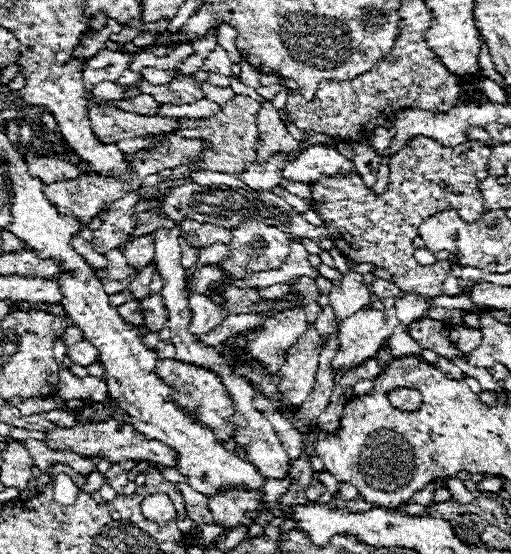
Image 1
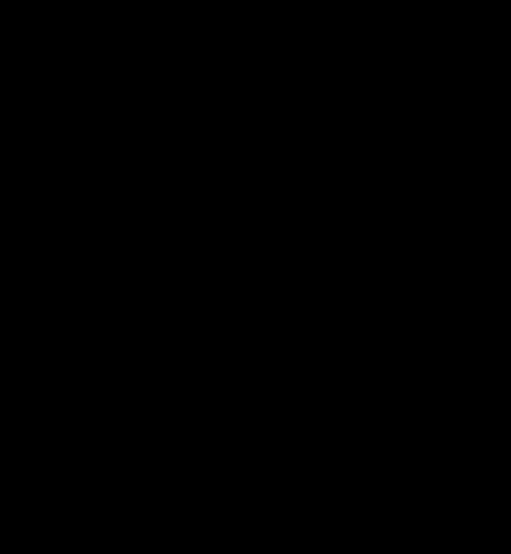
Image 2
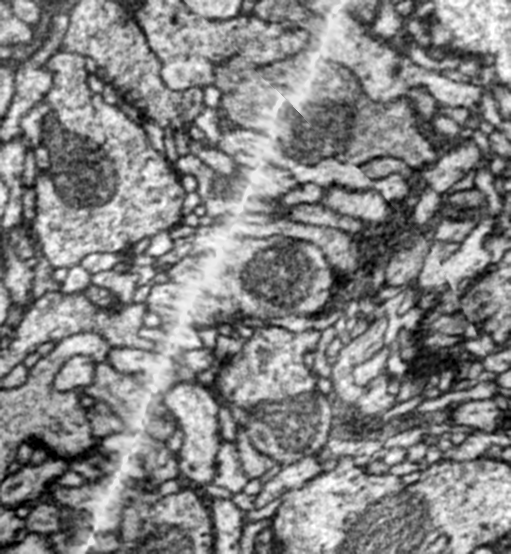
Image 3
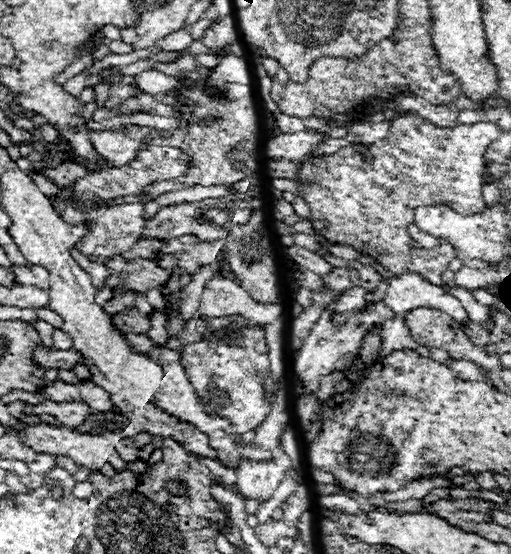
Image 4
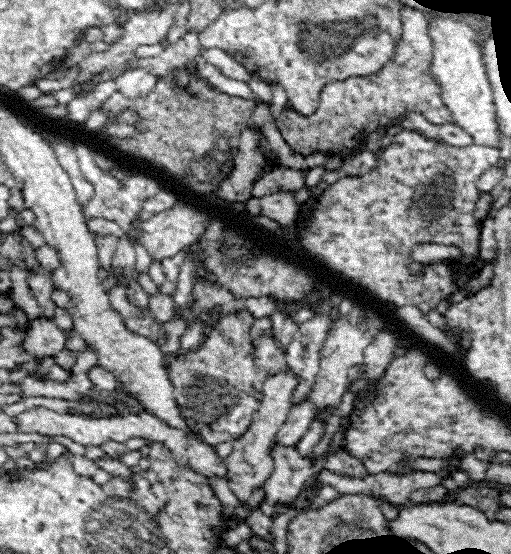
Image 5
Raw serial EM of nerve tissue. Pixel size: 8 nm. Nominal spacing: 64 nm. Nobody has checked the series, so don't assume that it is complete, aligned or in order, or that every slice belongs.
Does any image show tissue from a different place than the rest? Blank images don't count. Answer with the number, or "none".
none

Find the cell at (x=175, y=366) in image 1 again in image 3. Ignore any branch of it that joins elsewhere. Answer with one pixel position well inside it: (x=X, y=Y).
(x=272, y=394)

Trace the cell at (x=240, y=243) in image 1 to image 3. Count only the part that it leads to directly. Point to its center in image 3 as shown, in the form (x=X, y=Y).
(x=267, y=278)

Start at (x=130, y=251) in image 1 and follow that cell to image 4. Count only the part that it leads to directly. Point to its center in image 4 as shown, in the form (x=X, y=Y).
(x=144, y=250)

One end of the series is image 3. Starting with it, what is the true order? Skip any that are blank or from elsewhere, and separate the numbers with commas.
3, 5, 4, 1

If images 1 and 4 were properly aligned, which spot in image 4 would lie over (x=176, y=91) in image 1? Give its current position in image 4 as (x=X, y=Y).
(x=182, y=101)

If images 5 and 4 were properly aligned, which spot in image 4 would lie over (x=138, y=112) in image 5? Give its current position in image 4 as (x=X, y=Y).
(x=155, y=106)

